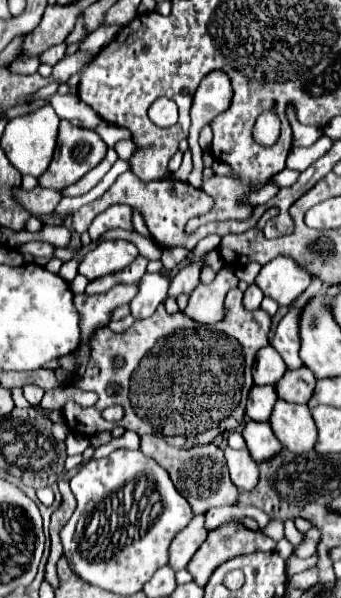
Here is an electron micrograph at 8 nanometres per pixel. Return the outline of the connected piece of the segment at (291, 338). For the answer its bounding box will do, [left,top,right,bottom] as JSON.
[271,278,323,370]

